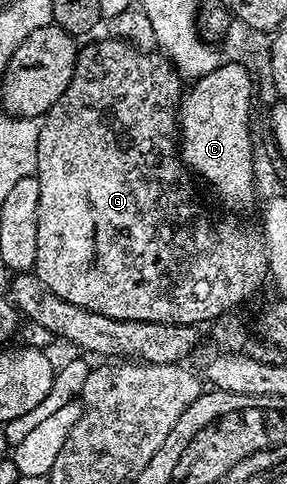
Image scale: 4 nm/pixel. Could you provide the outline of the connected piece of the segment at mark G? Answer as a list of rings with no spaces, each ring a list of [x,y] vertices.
[[[105,37],[99,43],[94,43],[91,47],[83,46],[78,57],[78,66],[74,69],[74,76],[68,85],[68,89],[64,89],[64,93],[60,97],[60,101],[56,101],[56,105],[52,105],[52,109],[46,112],[42,126],[38,128],[38,170],[36,172],[40,181],[40,209],[38,210],[38,224],[36,225],[36,265],[33,274],[38,276],[40,282],[48,289],[52,289],[52,293],[56,293],[56,297],[60,297],[64,301],[72,301],[72,305],[80,305],[89,311],[95,311],[101,315],[107,315],[113,319],[123,319],[124,321],[148,321],[149,323],[179,323],[180,325],[203,325],[209,324],[211,321],[220,318],[222,315],[231,314],[245,299],[250,299],[262,287],[262,282],[267,282],[270,273],[270,258],[266,255],[266,245],[261,234],[258,235],[250,227],[245,227],[238,219],[209,219],[204,212],[198,208],[198,203],[194,200],[194,183],[191,172],[185,163],[182,162],[180,154],[180,108],[182,106],[182,96],[184,94],[183,76],[179,70],[170,62],[162,53],[155,51],[142,51],[133,44],[123,39]]]

